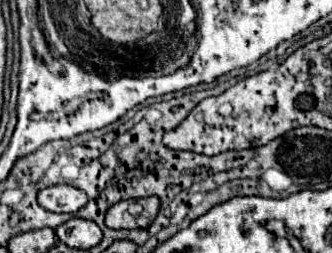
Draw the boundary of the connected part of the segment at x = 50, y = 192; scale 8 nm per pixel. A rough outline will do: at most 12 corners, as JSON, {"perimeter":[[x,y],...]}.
{"perimeter":[[52,185],[38,191],[46,211],[76,213],[88,201],[72,185]]}

